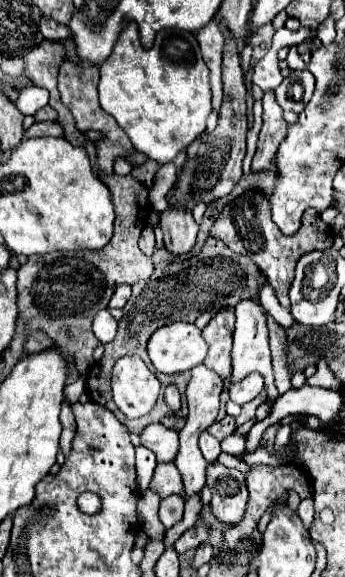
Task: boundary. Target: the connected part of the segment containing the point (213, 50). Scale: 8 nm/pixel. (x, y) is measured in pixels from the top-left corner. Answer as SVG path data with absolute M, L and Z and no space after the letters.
M216 22L206 24L202 30L196 32L196 40L200 44L200 52L202 58L210 70L210 86L212 86L212 114L208 118L208 126L206 132L212 132L216 128L216 120L218 120L218 108L220 108L223 100L222 85L222 64L224 52L224 34L220 30L220 26Z

